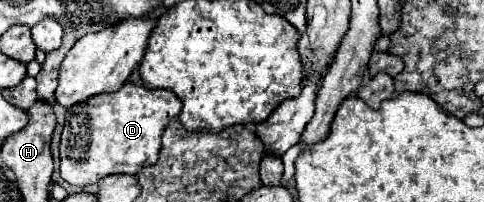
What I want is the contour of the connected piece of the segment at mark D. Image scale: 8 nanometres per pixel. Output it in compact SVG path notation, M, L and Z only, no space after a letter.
M125 82L119 90L91 96L85 102L73 104L65 112L65 126L61 134L61 178L75 186L87 186L99 182L109 174L137 174L145 166L155 164L161 150L161 134L165 126L179 116L183 102L165 88L149 90L133 82Z

